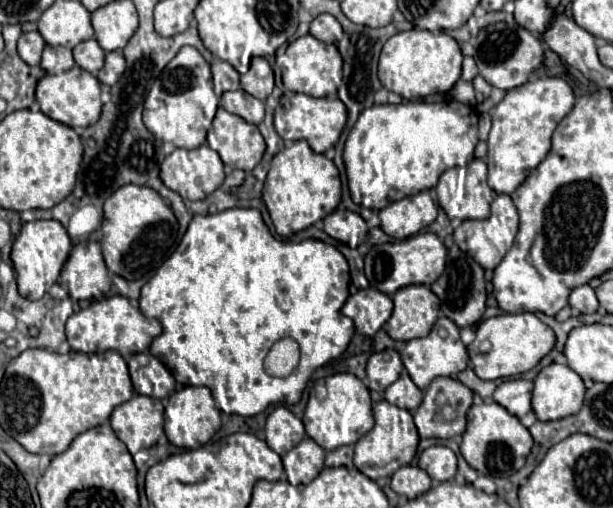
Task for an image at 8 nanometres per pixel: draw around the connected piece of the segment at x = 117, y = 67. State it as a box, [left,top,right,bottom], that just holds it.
[98,52,126,86]

